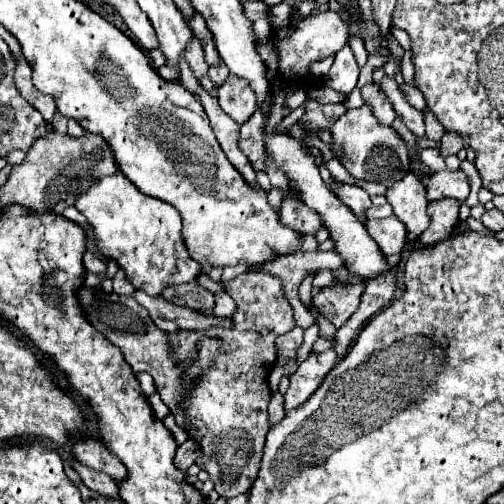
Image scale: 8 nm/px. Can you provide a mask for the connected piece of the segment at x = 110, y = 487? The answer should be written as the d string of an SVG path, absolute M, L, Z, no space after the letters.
M71 460L71 468L81 476L83 484L91 490L99 490L99 494L107 494L107 496L117 496L117 484L107 476L107 474L101 474L101 472L95 472L87 466L83 466L81 462L77 460Z

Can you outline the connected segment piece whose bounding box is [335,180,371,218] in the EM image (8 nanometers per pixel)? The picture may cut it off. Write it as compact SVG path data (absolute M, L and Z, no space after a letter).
M335 180L335 196L353 210L353 214L361 216L363 218L363 210L367 210L367 206L371 206L371 200L369 200L369 194L355 186L355 184L345 184L345 182L339 182Z

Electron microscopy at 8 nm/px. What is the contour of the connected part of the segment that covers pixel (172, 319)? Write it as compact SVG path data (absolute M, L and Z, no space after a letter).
M135 290L133 298L143 304L153 320L155 326L159 326L165 332L171 330L181 330L181 328L209 328L209 326L223 326L229 328L231 320L229 318L207 318L195 310L189 310L185 306L175 306L167 302L165 298L151 298L149 294L143 294Z

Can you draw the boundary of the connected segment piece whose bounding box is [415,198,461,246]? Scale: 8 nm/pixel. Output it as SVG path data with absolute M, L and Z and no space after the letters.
M445 198L443 202L431 202L427 214L431 216L429 228L417 238L417 246L433 246L439 240L447 240L457 222L459 222L459 202L451 202L451 198Z

